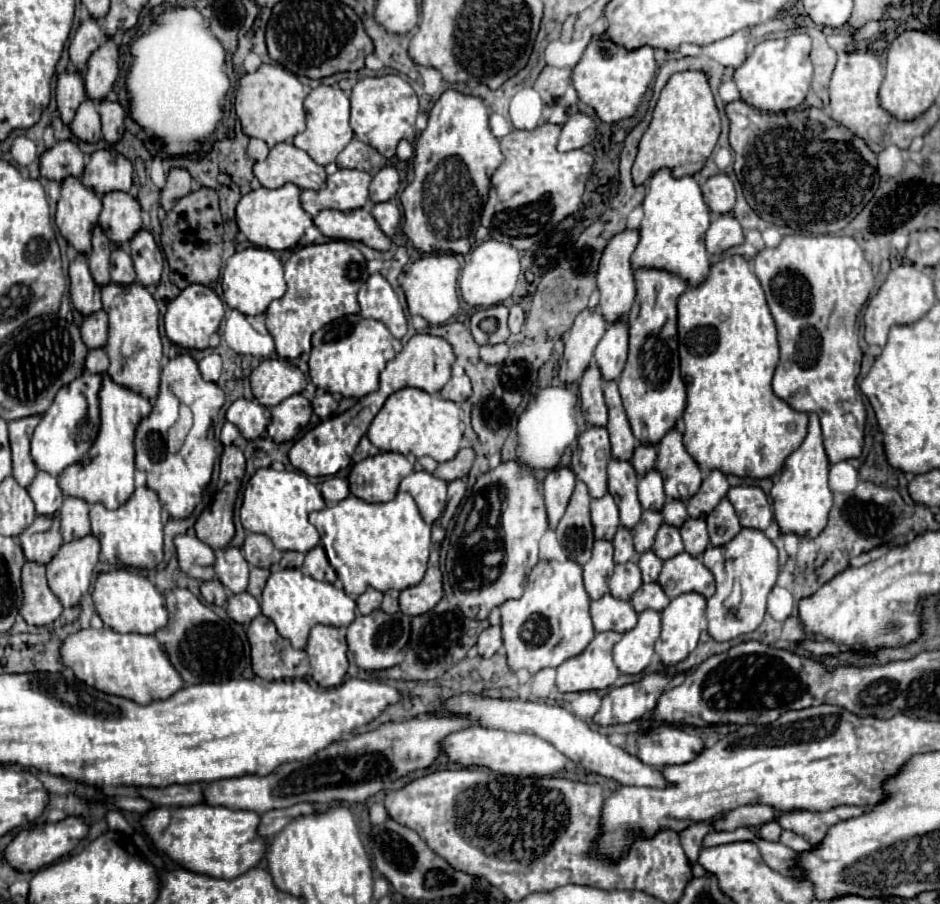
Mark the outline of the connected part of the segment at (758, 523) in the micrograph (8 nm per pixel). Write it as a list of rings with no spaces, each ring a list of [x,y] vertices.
[[[757,486],[731,488],[727,500],[733,504],[743,528],[767,530],[773,522],[773,510],[767,504],[767,496]]]

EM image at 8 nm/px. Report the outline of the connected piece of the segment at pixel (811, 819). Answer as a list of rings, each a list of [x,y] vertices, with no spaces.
[[[837,806],[825,812],[809,812],[809,810],[795,810],[785,812],[779,816],[779,824],[783,830],[791,830],[803,836],[809,844],[819,846],[827,836],[827,830],[837,822],[861,816],[869,810],[869,806]]]

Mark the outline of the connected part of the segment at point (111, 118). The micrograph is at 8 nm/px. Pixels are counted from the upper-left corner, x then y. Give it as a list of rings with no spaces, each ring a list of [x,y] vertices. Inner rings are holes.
[[[103,100],[99,102],[99,116],[101,116],[101,126],[103,126],[103,138],[107,140],[107,144],[115,144],[121,140],[125,126],[125,110],[121,108],[119,102],[109,102]]]

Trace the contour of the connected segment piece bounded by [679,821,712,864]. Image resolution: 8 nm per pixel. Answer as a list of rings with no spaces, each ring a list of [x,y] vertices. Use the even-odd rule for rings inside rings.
[[[697,822],[697,824],[691,824],[689,828],[681,830],[679,832],[679,838],[681,838],[681,846],[689,858],[691,864],[697,864],[697,856],[701,852],[701,842],[703,838],[707,836],[707,832],[712,831],[712,822]]]

